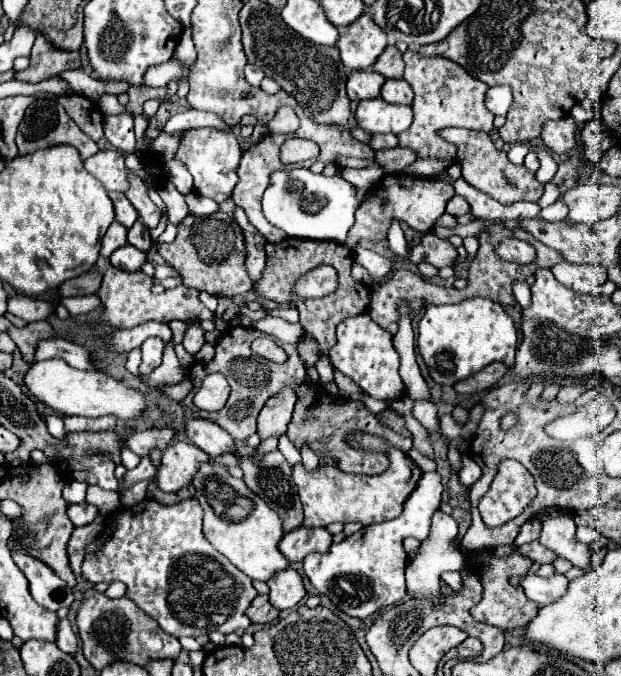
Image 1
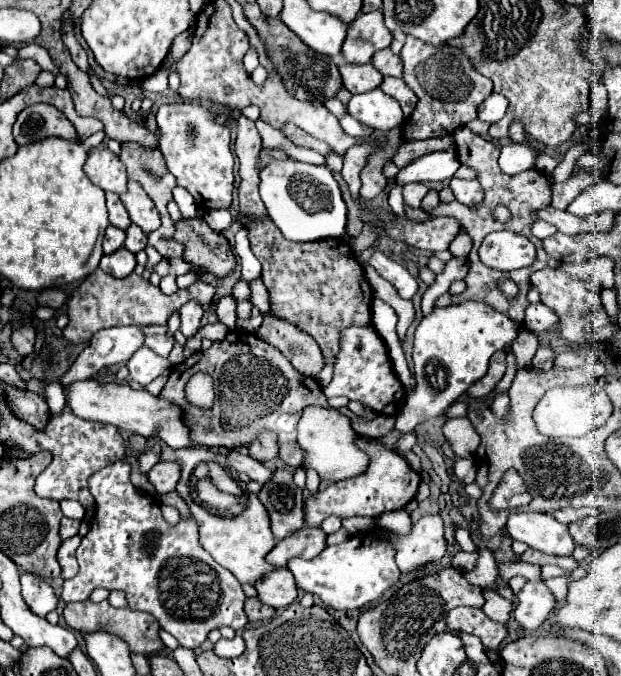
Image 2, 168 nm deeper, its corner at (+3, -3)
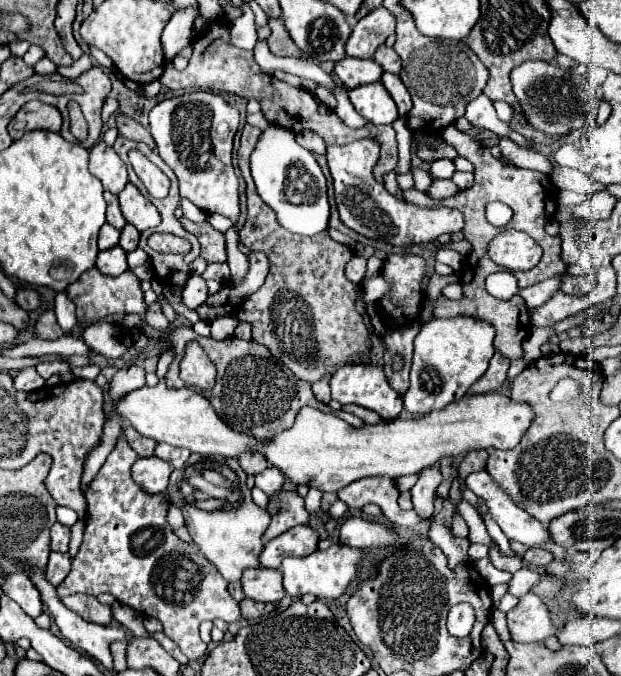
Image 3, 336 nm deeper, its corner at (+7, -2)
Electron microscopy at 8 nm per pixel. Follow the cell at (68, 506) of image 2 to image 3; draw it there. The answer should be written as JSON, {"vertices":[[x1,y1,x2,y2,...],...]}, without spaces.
{"vertices":[[58,507,56,509,56,515,58,515,58,521,62,523,62,525,74,525,76,523,76,511,72,511,72,509,68,509,68,507]]}

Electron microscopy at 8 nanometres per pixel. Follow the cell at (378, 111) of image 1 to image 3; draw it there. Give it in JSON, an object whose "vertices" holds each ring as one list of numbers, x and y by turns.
{"vertices":[[380,81,356,87,348,91,348,97,354,109,374,125,390,125,398,119,396,103]]}

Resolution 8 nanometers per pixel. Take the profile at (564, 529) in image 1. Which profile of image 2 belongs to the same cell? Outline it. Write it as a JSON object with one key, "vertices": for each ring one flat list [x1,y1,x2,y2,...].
{"vertices":[[512,512,506,522,506,532,512,540,526,542,530,548,554,556,572,556,574,542,568,526,560,524,550,514]]}

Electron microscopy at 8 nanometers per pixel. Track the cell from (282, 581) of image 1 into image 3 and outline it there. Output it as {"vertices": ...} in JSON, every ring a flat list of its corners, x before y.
{"vertices":[[246,569,242,573,242,589,248,599,260,603,278,603,286,597,286,589,282,585,282,573,278,569]]}

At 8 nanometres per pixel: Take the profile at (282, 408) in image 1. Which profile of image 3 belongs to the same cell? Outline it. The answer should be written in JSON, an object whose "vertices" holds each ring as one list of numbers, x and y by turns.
{"vertices":[[242,453,242,455,238,457,238,461,240,461,240,467,242,467,246,473,250,473,250,475,256,475,256,473,260,473,264,467,268,467,268,461,266,461,266,457,264,457,262,453]]}

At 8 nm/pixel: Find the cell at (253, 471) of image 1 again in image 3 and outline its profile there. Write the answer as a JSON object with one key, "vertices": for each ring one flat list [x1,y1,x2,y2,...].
{"vertices":[[284,489,276,491,268,499,266,509,272,517,272,523,264,533,264,541,270,541,296,525,306,525,310,517,304,507,304,499,296,491,284,491]]}

